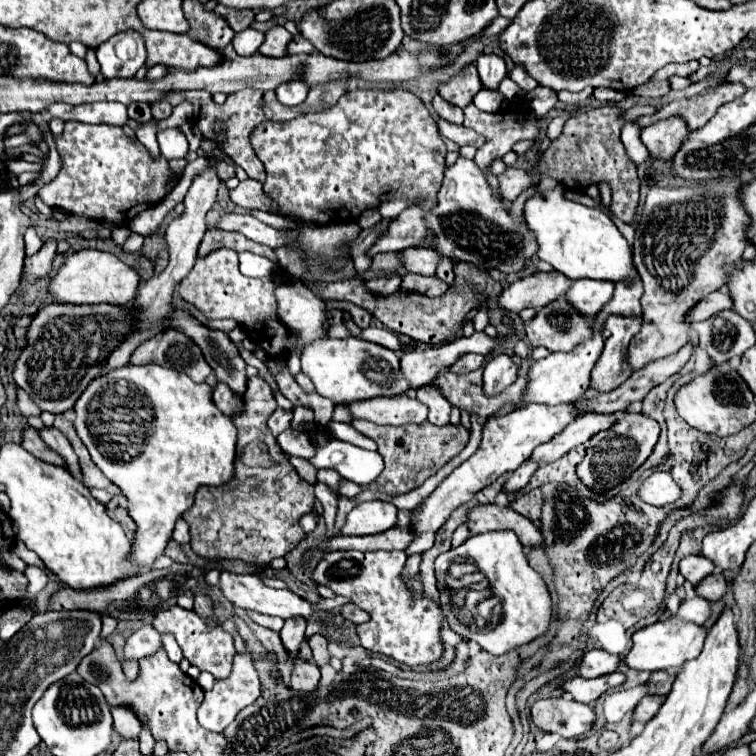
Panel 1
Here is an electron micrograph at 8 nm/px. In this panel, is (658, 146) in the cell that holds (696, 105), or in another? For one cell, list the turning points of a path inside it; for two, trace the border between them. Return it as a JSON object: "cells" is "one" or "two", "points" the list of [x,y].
{"cells":"two","points":[[642,128],[650,126],[654,121],[664,120],[666,117],[682,116],[687,121],[690,131]]}

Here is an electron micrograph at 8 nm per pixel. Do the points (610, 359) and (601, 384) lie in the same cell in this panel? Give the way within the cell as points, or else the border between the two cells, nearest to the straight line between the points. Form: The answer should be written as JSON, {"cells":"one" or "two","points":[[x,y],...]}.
{"cells":"one","points":[[601,372]]}

